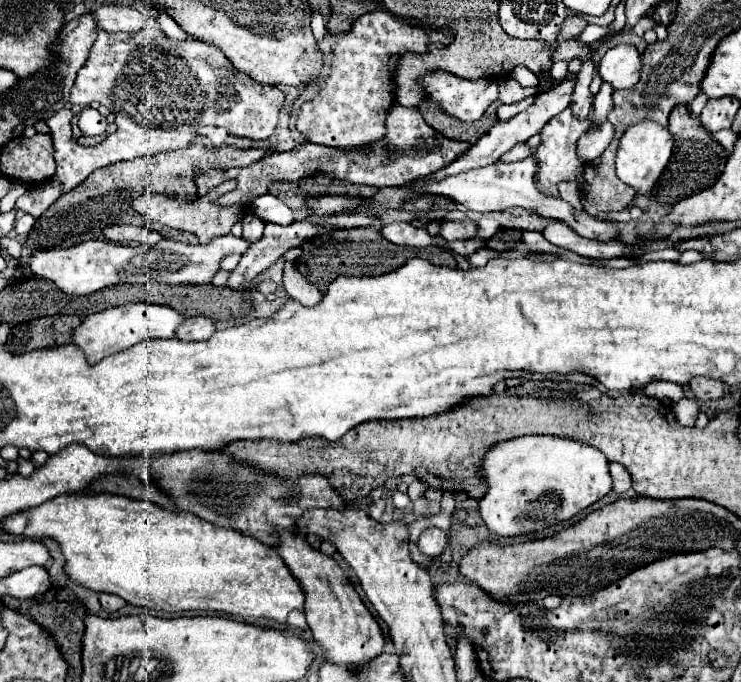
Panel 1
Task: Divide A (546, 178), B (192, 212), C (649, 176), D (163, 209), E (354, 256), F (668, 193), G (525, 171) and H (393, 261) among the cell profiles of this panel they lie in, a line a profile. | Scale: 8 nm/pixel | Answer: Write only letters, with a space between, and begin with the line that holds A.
A
B D
C
E H
F
G

